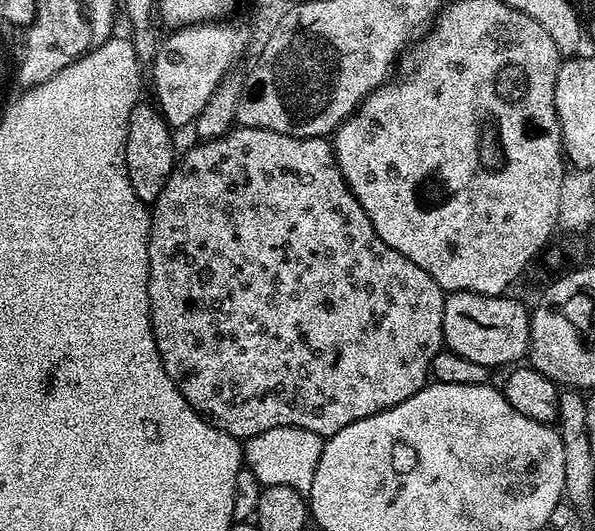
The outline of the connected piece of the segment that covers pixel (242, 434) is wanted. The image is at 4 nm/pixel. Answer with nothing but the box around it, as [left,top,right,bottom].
[147,126,445,442]

